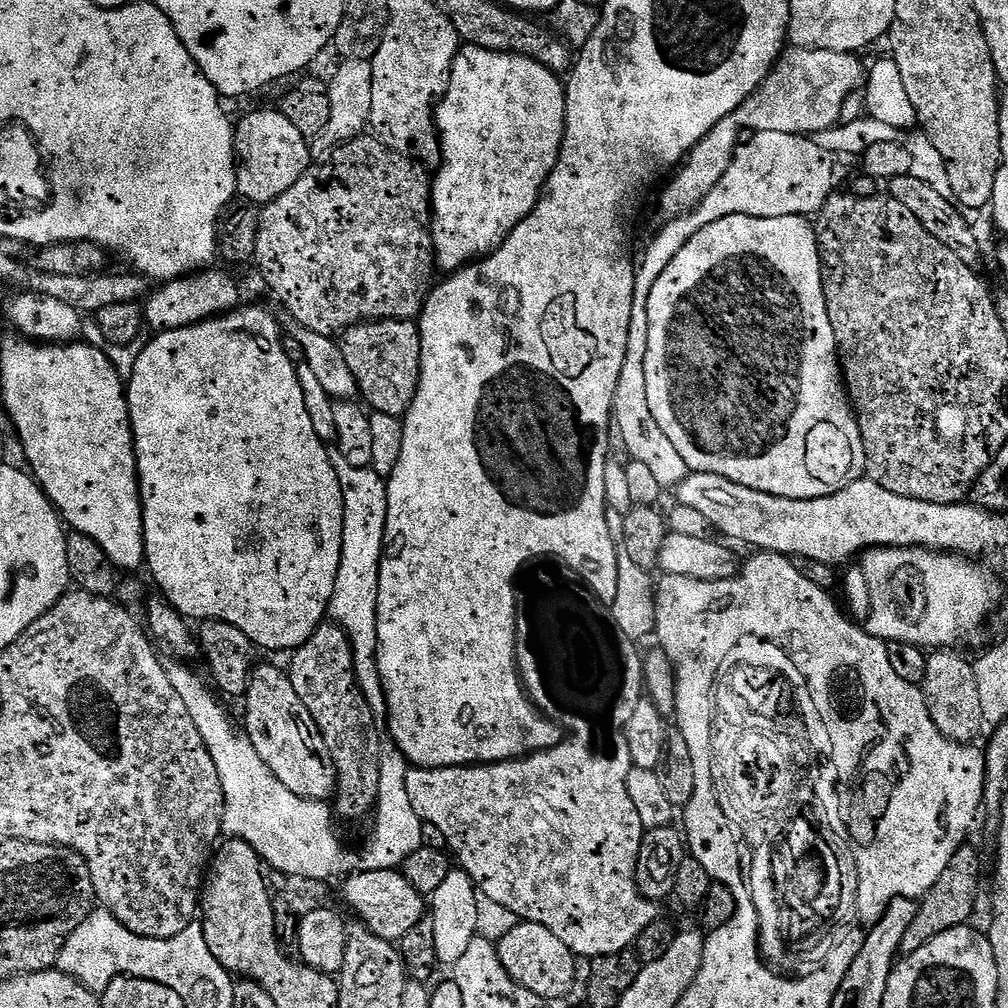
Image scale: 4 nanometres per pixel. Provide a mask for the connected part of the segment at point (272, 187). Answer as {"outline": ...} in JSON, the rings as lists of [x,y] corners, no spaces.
{"outline":[[[279,110],[242,116],[239,117],[240,124],[238,120],[234,128],[238,161],[236,190],[248,203],[263,206],[286,194],[286,190],[290,190],[290,186],[294,186],[294,182],[308,171],[314,157],[309,137],[302,135],[294,127],[294,122]]]}

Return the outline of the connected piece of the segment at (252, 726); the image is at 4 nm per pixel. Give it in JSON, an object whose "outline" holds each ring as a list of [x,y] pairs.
{"outline":[[[257,663],[248,679],[248,691],[242,697],[244,703],[244,728],[248,731],[247,743],[274,770],[274,778],[307,800],[333,799],[336,790],[336,771],[326,750],[326,742],[321,738],[310,710],[302,706],[302,698],[294,694],[287,671],[272,664]]]}

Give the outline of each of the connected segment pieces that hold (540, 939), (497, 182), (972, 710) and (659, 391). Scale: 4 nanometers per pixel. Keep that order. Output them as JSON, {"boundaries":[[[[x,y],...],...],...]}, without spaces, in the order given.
{"boundaries":[[[[518,922],[514,930],[503,936],[496,944],[496,953],[510,978],[526,990],[538,994],[541,1001],[560,1000],[576,984],[576,964],[578,958],[562,942],[562,938],[557,938],[546,926],[538,926],[527,922]]],[[[464,44],[460,53],[454,58],[450,70],[450,82],[446,94],[437,103],[434,111],[436,114],[436,130],[440,133],[440,163],[432,176],[432,247],[435,252],[434,260],[451,274],[471,264],[477,258],[483,258],[493,252],[507,236],[515,230],[518,222],[522,222],[534,210],[544,191],[544,184],[548,175],[560,157],[560,147],[566,126],[566,98],[564,93],[566,84],[557,73],[550,71],[542,62],[532,56],[524,56],[521,52],[499,52],[483,48],[477,44]]],[[[932,650],[927,653],[928,661],[926,662],[922,691],[926,706],[930,710],[930,718],[934,718],[934,726],[938,726],[941,734],[946,739],[959,744],[972,744],[975,741],[975,736],[981,735],[982,705],[978,699],[978,682],[974,678],[973,661],[959,656],[958,653],[959,651],[956,650]]],[[[723,216],[718,222],[710,222],[658,274],[658,282],[650,290],[648,299],[648,337],[646,338],[646,402],[650,406],[650,414],[654,414],[654,422],[662,426],[662,434],[670,438],[674,450],[678,450],[680,455],[679,463],[685,464],[685,469],[693,472],[705,472],[706,474],[718,474],[722,478],[730,478],[738,486],[750,486],[750,490],[762,490],[762,494],[774,494],[782,498],[791,500],[813,500],[834,494],[846,486],[850,486],[856,480],[865,475],[866,454],[862,446],[862,434],[856,421],[856,413],[852,410],[852,405],[848,399],[848,393],[844,387],[844,377],[840,371],[840,357],[836,354],[836,339],[834,338],[834,326],[830,326],[830,314],[826,310],[826,298],[824,297],[824,273],[820,266],[820,245],[816,243],[816,230],[811,223],[802,216],[783,216],[782,218],[754,218],[753,216]]]]}

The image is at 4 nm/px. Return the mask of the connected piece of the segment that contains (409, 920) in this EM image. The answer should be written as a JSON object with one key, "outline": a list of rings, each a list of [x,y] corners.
{"outline":[[[400,870],[357,871],[343,881],[344,900],[352,907],[353,917],[364,924],[378,938],[399,942],[426,915],[426,900]]]}

